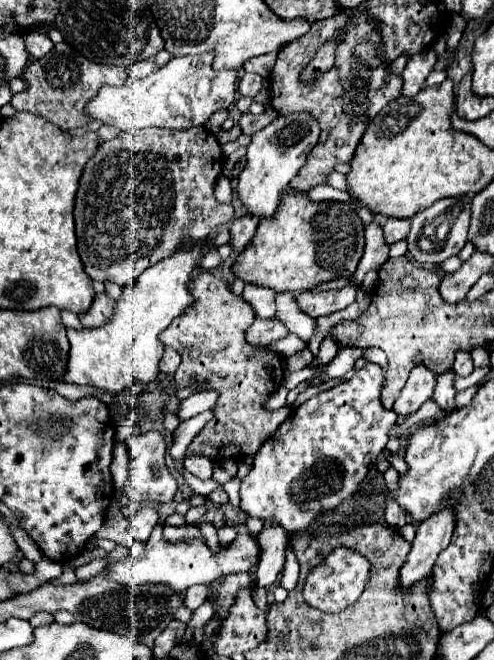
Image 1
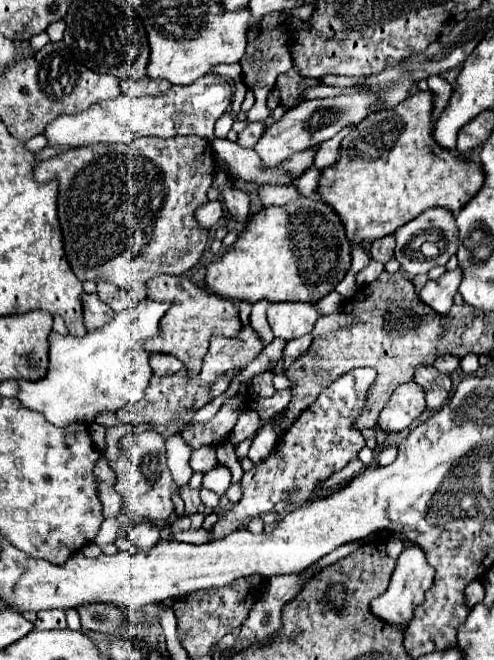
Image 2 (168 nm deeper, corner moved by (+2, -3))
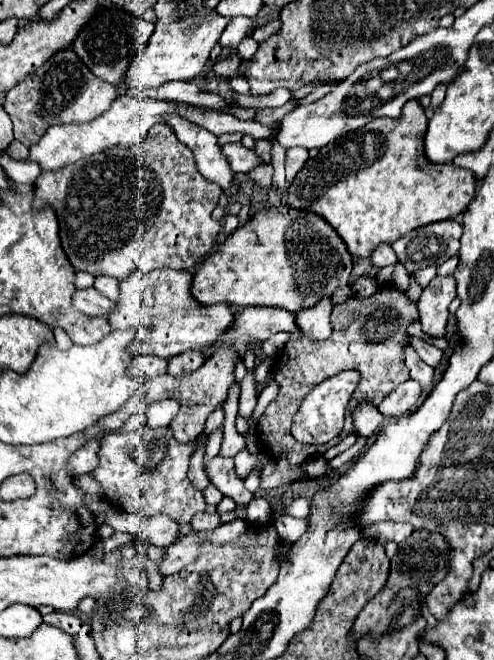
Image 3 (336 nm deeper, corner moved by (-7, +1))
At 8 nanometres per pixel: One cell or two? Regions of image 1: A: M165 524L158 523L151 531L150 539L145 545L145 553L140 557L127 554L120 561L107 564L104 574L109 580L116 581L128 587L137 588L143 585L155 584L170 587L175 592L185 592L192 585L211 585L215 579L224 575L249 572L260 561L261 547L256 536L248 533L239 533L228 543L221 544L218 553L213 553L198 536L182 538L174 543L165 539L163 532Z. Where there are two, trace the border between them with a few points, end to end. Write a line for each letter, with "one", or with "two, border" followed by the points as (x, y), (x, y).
A: one

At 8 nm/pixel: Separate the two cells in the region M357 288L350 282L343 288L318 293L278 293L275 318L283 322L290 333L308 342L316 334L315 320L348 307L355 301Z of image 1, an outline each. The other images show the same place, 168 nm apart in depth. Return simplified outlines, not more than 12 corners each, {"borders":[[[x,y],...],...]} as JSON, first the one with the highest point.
{"borders":[[[356,284],[330,291],[300,292],[294,298],[305,315],[318,317],[355,301]],[[278,293],[275,318],[305,342],[316,319],[300,310],[294,294]]]}

